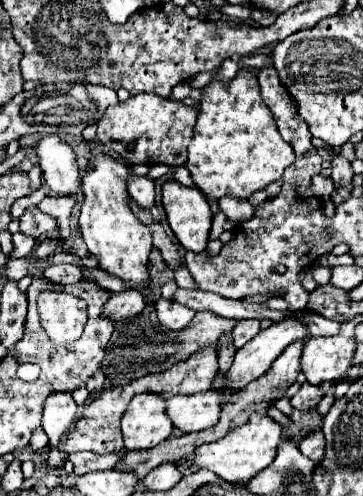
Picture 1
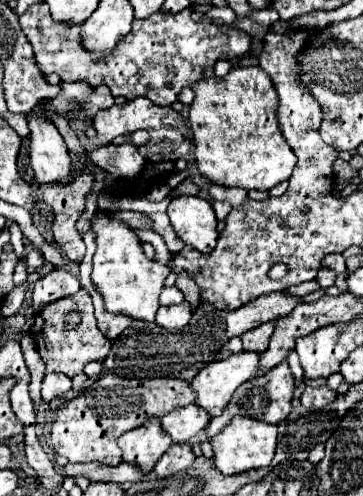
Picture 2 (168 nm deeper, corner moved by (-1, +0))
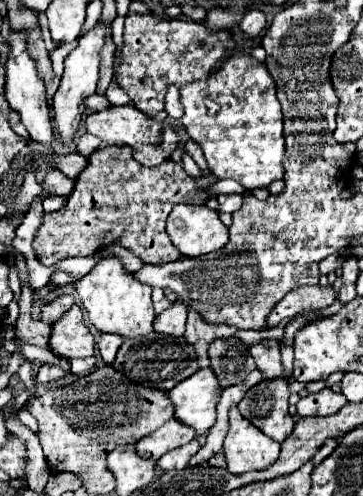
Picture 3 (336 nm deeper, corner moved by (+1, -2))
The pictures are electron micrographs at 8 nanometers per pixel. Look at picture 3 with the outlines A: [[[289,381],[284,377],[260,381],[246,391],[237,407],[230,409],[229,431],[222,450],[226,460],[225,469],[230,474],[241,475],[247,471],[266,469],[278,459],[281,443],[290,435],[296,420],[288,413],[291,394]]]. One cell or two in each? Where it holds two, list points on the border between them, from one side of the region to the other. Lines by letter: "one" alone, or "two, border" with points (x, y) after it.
A: two, border (237, 407), (242, 416), (280, 444)

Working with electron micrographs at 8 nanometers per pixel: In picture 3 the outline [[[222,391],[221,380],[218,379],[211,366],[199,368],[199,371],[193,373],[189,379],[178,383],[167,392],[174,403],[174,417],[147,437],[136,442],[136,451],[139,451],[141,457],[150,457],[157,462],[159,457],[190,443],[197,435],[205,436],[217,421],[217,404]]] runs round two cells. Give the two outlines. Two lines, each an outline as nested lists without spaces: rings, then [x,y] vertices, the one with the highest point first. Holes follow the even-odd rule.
[[[209,366],[199,368],[199,371],[193,373],[189,379],[178,383],[176,387],[170,389],[167,393],[172,399],[172,403],[174,403],[175,419],[179,419],[185,425],[189,425],[196,430],[198,436],[205,436],[217,421],[217,404],[222,391],[221,380],[218,379],[214,370]]]
[[[172,417],[162,427],[136,442],[136,451],[141,457],[150,457],[157,462],[165,453],[183,447],[196,437],[196,430]]]

